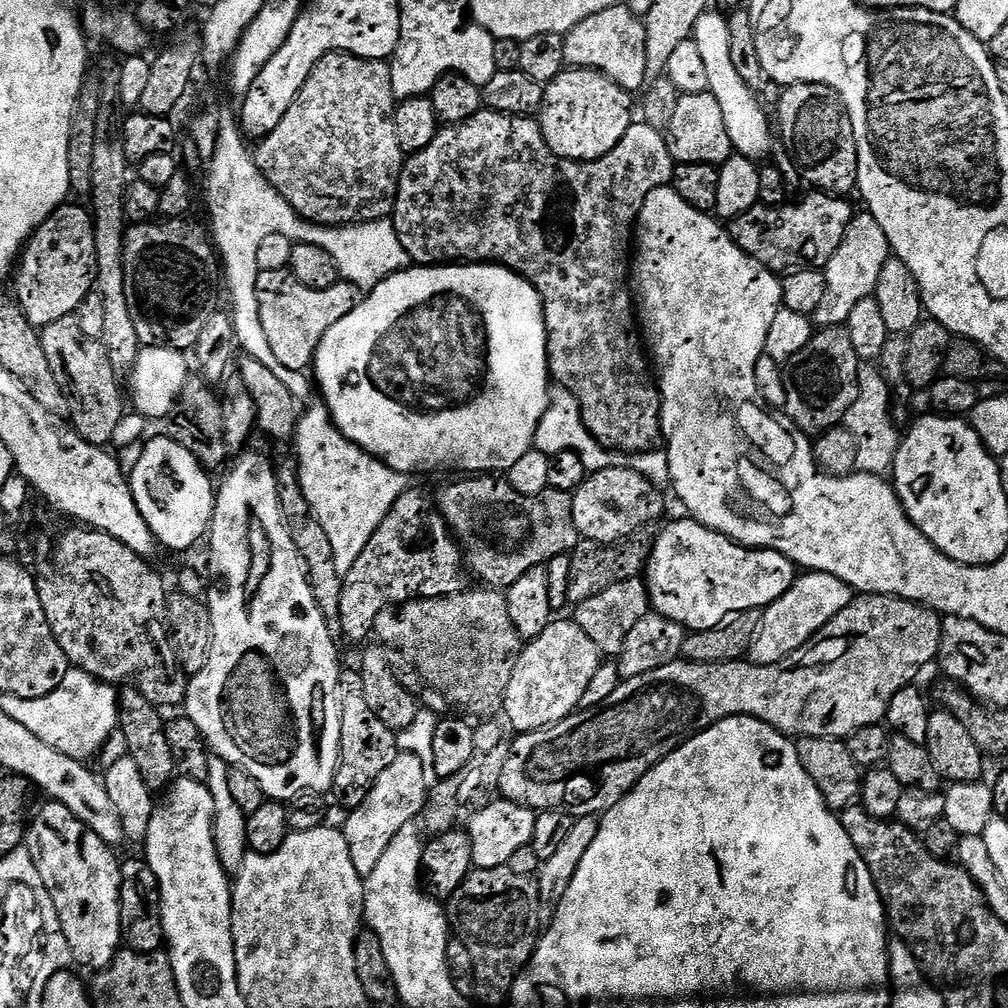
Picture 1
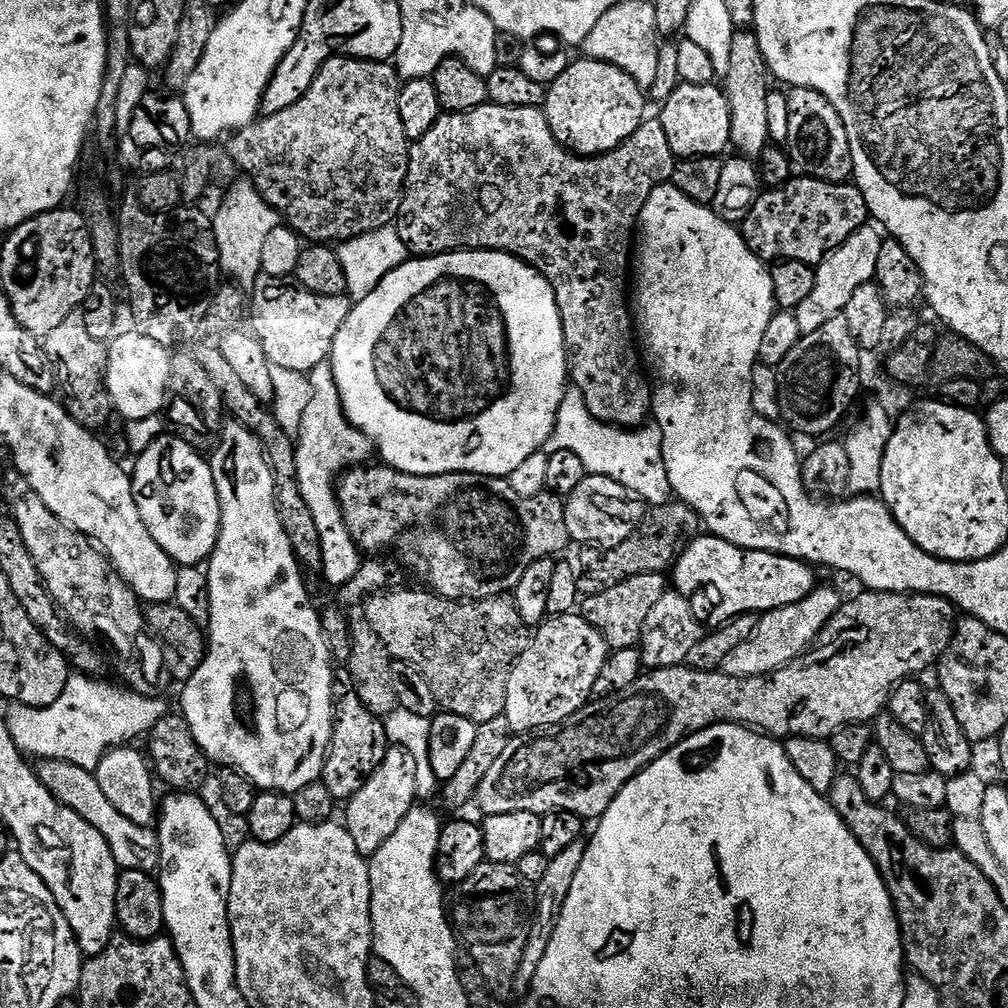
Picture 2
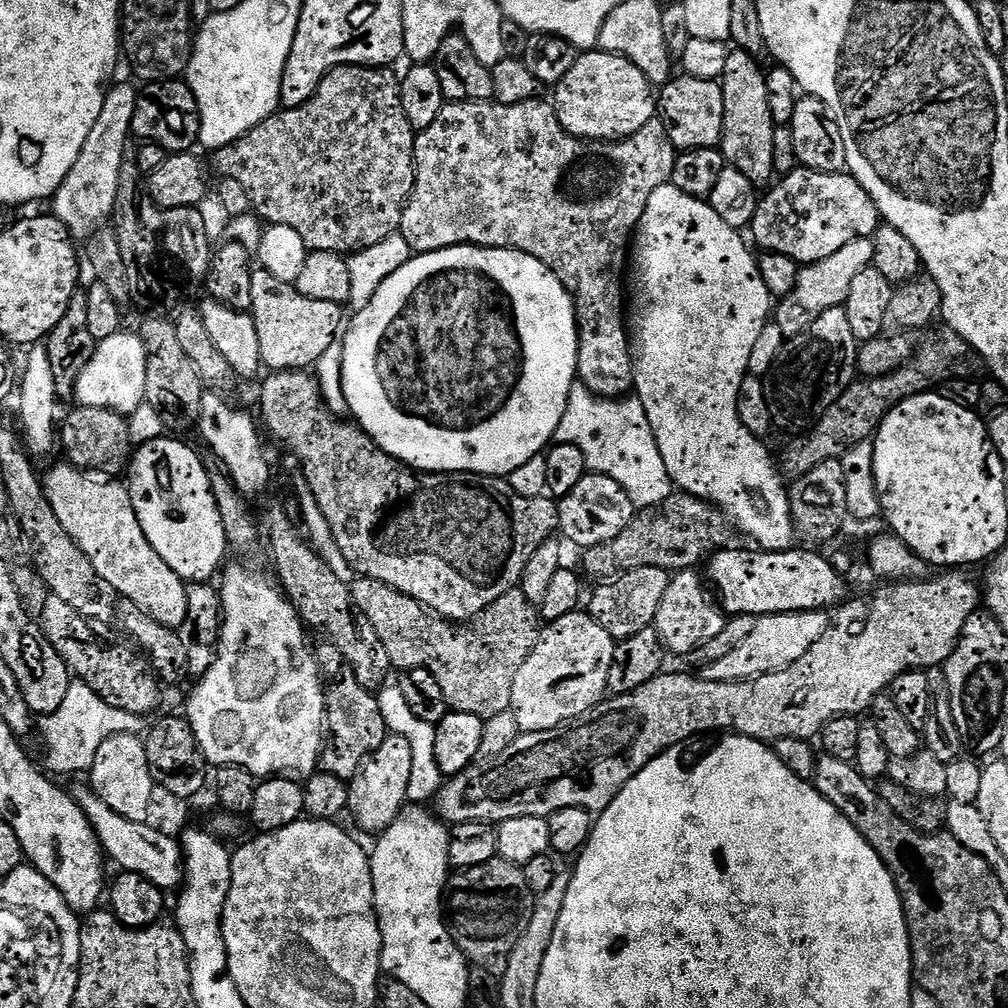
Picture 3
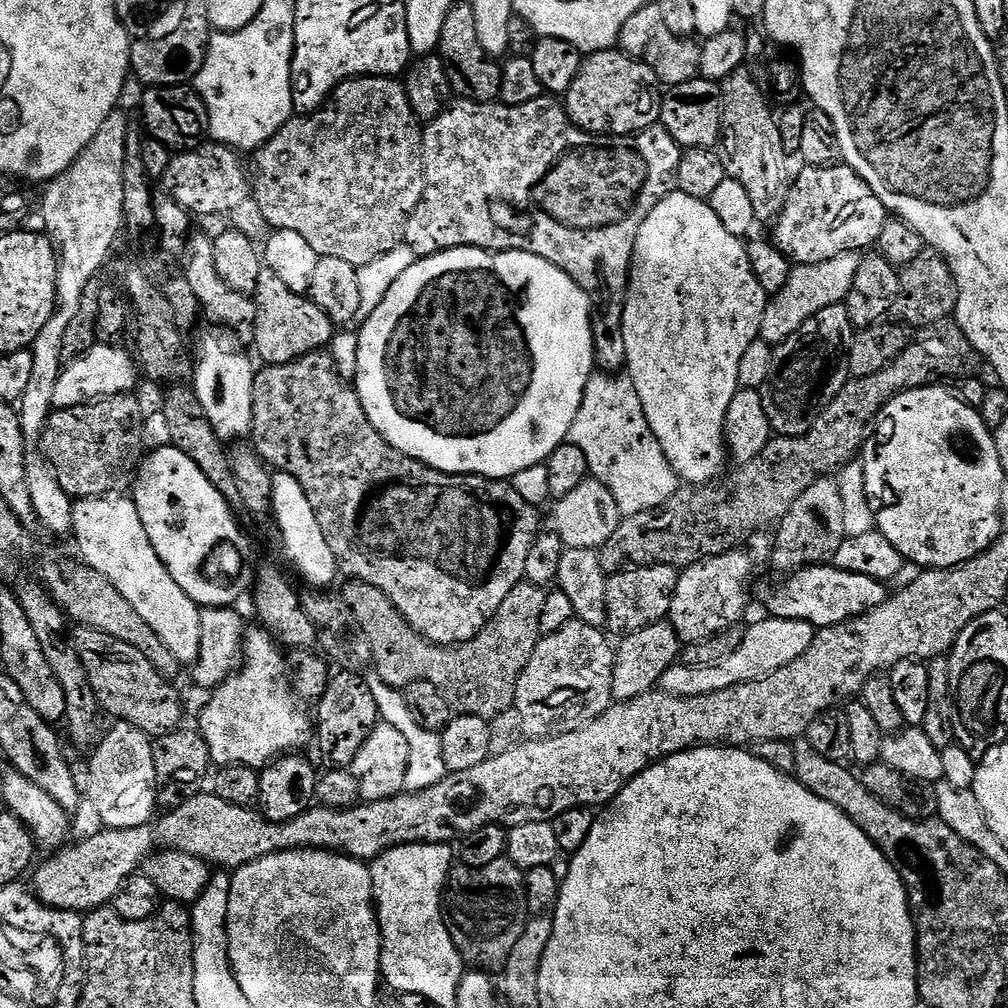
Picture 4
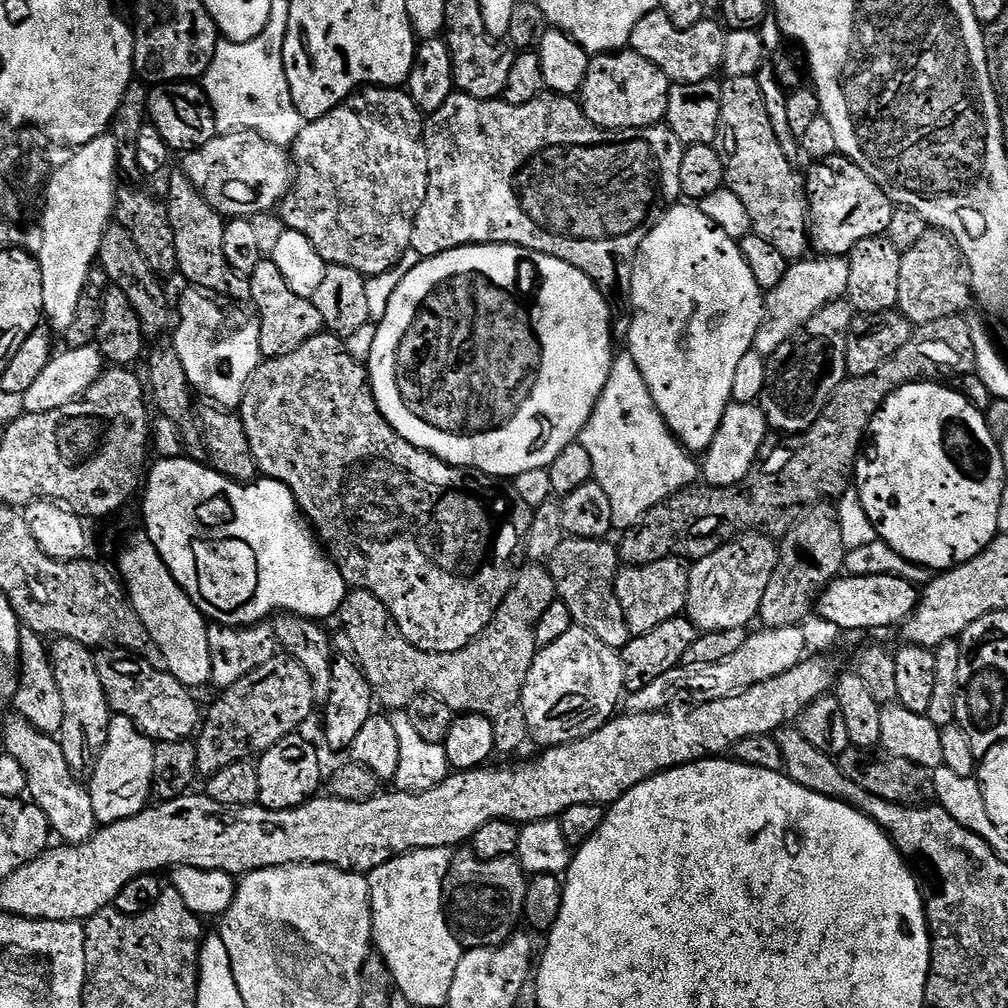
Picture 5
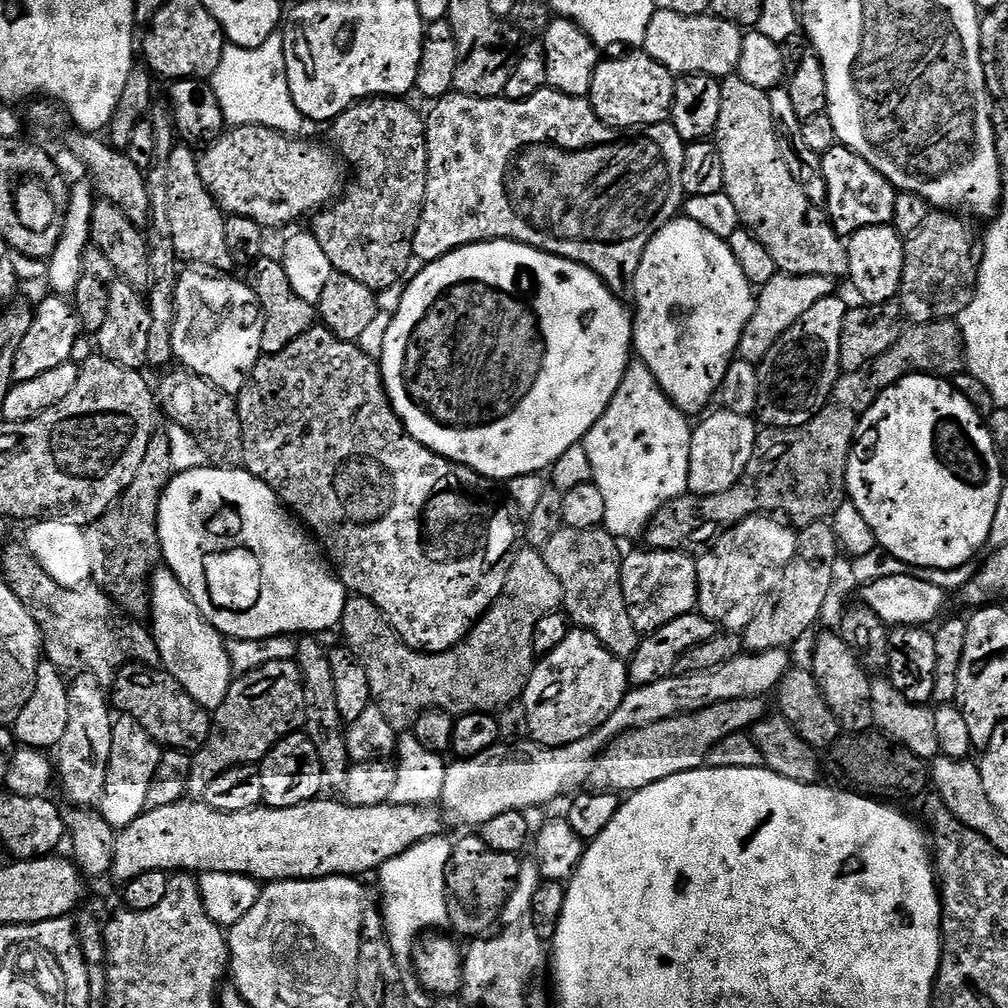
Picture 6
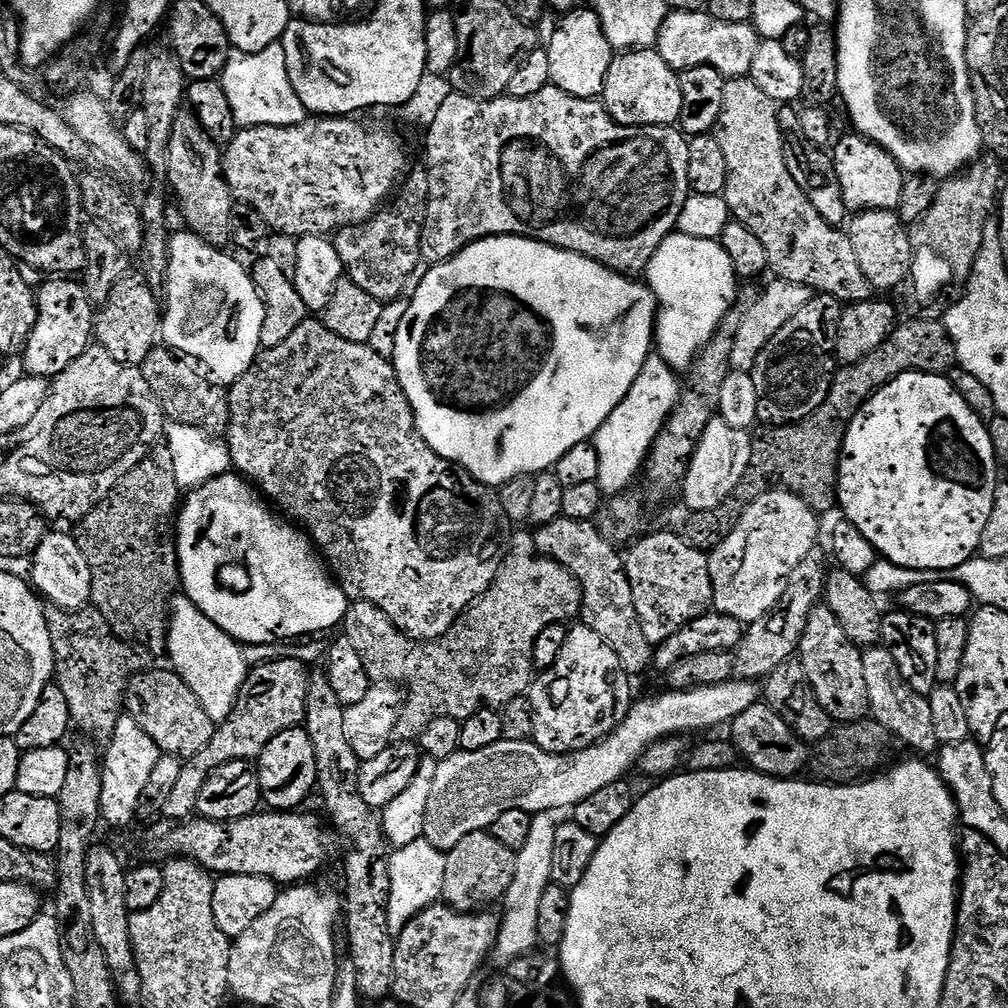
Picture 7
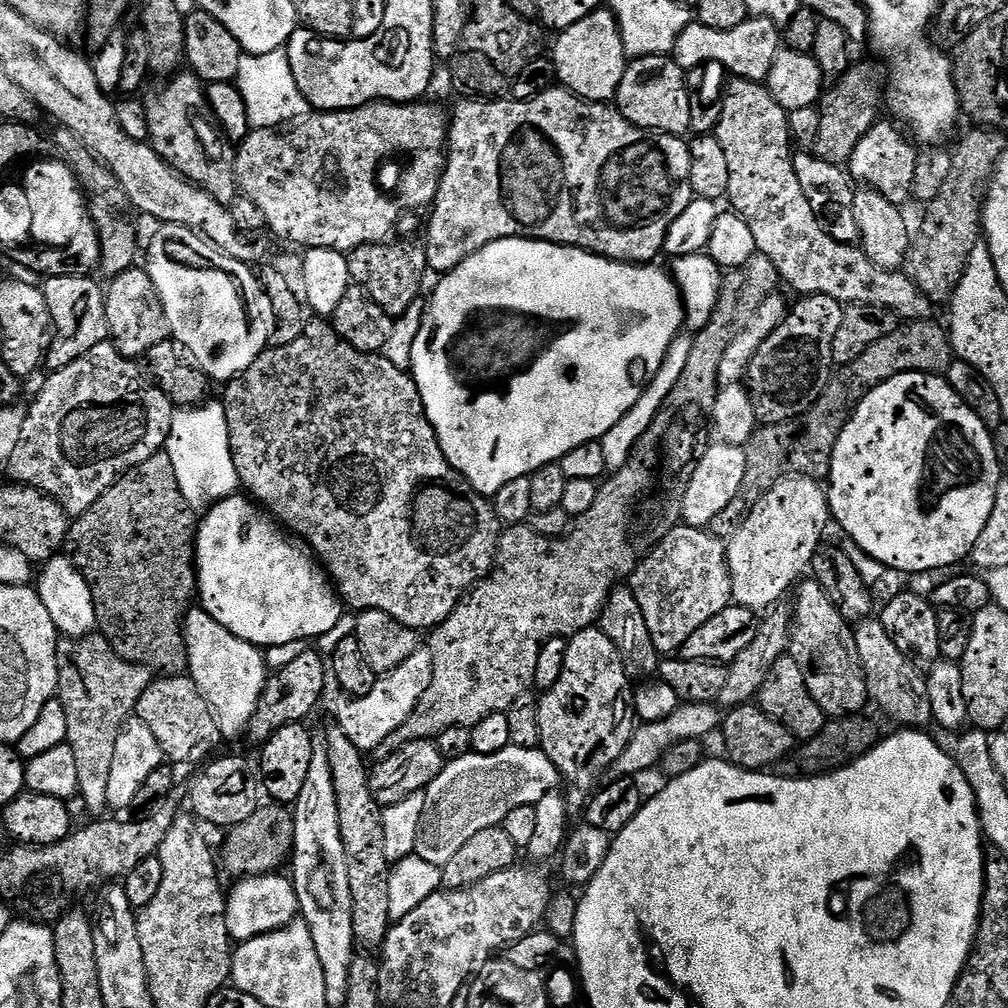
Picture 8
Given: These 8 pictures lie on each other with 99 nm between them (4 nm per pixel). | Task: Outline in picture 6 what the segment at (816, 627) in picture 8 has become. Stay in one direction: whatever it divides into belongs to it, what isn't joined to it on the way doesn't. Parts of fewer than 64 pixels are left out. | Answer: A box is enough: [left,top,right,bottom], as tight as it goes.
[810,634,874,733]

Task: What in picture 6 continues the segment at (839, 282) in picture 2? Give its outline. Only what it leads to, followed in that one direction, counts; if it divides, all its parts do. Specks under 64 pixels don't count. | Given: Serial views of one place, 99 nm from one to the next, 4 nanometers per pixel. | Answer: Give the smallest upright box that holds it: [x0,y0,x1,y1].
[738,274,834,365]

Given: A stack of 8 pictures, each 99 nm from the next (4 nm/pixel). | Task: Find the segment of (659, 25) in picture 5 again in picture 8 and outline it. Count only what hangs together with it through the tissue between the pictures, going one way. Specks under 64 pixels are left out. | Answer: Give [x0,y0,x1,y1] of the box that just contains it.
[674,18,782,81]

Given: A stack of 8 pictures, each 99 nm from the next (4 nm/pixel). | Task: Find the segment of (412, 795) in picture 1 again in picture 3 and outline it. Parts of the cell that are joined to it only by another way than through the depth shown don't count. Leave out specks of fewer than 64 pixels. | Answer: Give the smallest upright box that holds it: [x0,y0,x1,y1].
[348,734,412,834]

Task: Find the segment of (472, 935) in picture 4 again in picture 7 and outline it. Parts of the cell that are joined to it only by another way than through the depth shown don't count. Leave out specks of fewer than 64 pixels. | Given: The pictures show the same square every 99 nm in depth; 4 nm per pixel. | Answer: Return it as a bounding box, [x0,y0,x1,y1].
[442,831,516,913]

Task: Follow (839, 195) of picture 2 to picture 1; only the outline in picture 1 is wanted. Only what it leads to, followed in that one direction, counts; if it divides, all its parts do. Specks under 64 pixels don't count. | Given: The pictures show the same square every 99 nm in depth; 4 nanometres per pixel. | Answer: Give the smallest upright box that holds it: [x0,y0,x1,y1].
[726,190,854,274]

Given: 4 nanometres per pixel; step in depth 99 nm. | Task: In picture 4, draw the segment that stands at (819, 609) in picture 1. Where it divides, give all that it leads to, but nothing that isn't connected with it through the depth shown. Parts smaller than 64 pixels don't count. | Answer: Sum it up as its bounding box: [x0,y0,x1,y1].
[659,619,814,697]

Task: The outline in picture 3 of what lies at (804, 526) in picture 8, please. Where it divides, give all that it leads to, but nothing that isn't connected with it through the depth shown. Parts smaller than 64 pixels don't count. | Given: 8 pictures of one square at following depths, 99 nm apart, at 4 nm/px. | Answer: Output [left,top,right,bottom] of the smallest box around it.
[654,570,726,658]

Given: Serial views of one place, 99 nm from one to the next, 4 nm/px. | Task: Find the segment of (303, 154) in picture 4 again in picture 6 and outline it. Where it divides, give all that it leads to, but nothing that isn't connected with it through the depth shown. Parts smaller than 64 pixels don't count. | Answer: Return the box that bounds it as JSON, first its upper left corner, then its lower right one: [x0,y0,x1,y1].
[311,98,428,290]

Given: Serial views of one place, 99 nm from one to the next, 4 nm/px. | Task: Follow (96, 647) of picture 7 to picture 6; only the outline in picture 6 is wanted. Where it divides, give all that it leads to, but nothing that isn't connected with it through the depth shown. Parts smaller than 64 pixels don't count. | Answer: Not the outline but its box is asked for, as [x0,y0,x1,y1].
[2,544,159,674]

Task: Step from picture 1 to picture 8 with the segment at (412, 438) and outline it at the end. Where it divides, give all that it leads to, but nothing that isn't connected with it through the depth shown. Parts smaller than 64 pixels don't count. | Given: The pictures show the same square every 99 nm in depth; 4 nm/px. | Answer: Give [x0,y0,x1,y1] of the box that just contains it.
[410,236,685,498]

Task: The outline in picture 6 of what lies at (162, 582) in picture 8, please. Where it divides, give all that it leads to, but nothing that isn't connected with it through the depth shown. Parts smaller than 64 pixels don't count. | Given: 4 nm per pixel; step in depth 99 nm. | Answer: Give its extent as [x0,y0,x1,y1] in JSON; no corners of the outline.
[84,434,173,618]

